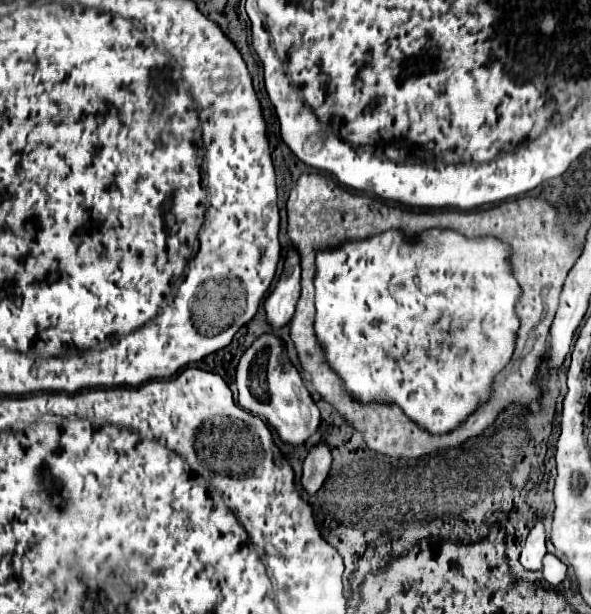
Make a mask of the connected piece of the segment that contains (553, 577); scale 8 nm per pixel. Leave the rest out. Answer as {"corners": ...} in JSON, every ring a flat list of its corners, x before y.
{"corners":[[547,553,543,557,543,577,551,583,551,585,559,585,567,575,567,565,561,563,555,555]]}

